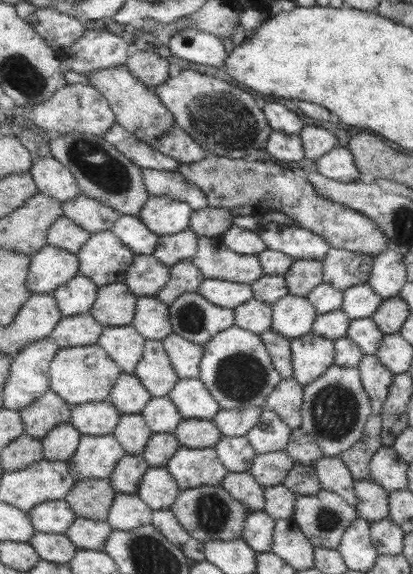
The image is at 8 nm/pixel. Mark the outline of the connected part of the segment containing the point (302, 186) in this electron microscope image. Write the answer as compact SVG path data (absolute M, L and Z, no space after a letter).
M208 155L207 158L195 163L181 163L177 169L183 174L189 182L196 184L205 192L207 196L208 207L223 207L229 210L234 217L251 214L267 214L273 211L288 214L292 219L298 222L300 227L315 231L320 234L332 248L351 250L372 255L374 258L379 256L384 250L389 248L387 244L388 236L380 229L378 224L368 216L365 216L358 210L353 210L344 204L333 202L324 196L321 196L317 189L310 182L308 177L297 177L290 172L285 172L279 164L273 164L271 161L262 161L259 158L254 161L221 157L218 155Z

